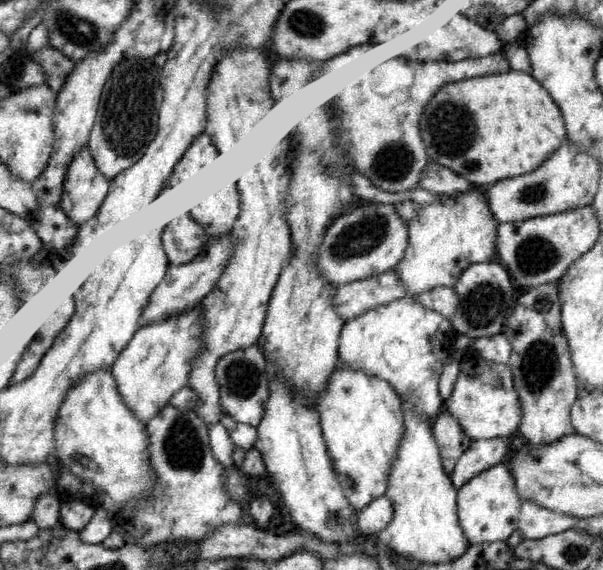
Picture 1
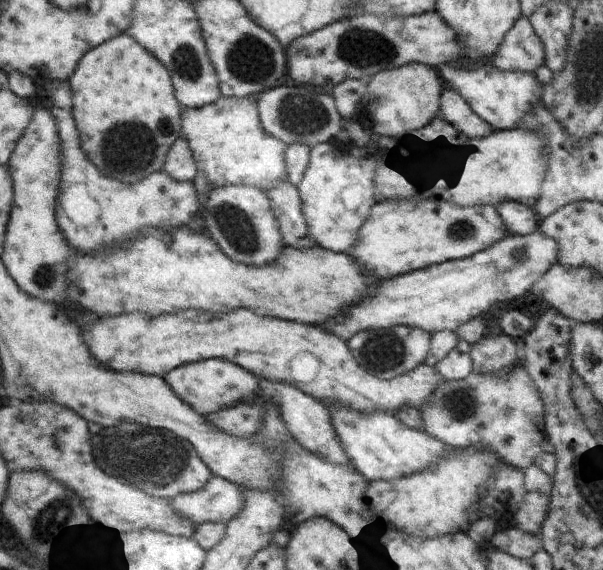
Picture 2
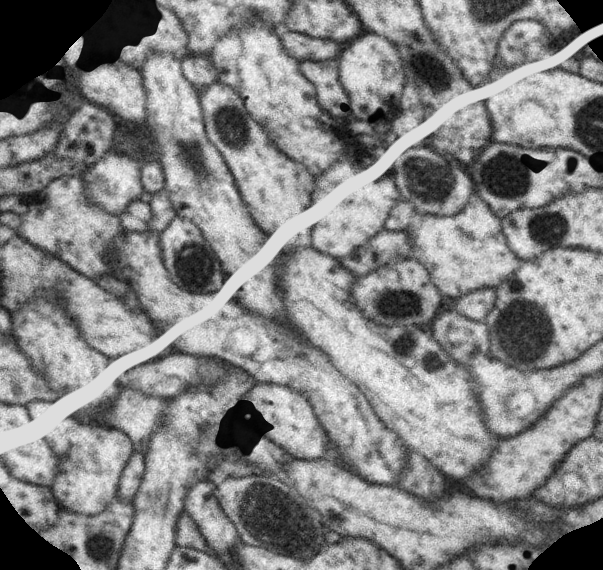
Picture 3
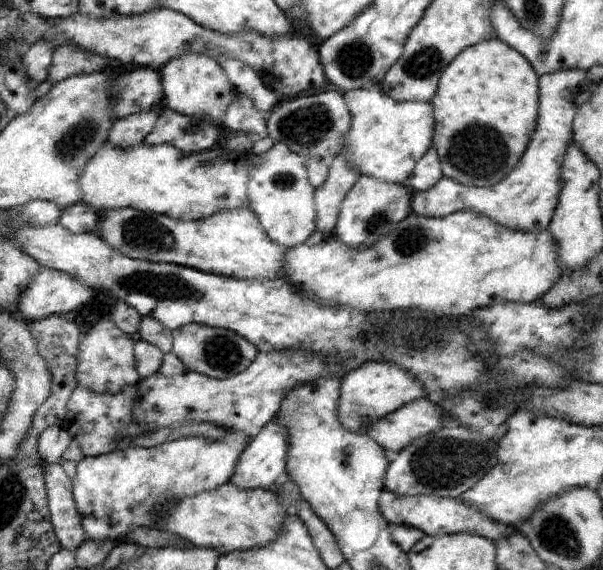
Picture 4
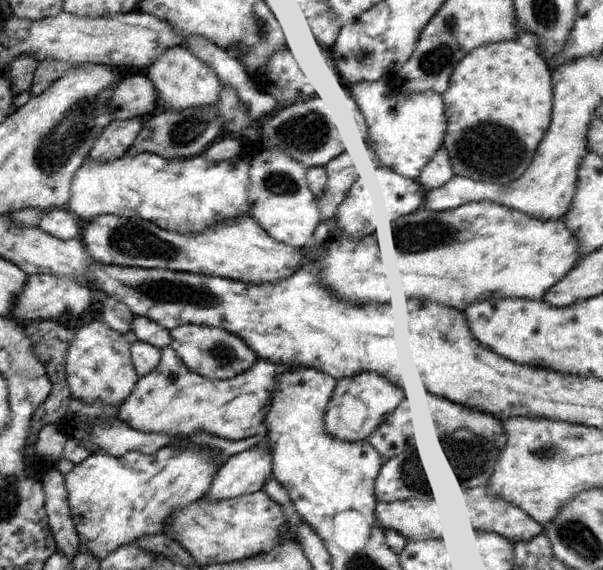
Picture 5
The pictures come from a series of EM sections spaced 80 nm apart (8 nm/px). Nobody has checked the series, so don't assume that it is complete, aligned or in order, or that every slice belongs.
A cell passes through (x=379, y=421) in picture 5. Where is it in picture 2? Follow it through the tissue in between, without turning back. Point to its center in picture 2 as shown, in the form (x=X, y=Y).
(x=208, y=386)

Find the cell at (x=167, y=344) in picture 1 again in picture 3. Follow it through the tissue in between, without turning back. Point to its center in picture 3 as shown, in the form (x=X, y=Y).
(x=17, y=274)

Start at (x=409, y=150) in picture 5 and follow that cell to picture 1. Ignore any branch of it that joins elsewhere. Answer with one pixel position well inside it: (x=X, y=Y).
(x=445, y=237)

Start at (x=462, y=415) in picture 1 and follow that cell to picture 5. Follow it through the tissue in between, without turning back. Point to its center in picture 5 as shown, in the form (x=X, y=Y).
(x=183, y=81)

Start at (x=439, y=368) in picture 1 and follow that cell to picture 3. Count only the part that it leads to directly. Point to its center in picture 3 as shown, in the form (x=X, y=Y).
(x=356, y=207)

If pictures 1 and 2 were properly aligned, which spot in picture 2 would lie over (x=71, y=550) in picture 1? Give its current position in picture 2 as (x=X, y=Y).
(x=564, y=512)

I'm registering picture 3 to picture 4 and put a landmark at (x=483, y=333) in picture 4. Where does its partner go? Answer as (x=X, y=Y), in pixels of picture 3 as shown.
(x=392, y=459)

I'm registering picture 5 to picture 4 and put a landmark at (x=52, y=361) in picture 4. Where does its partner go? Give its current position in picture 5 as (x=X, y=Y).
(x=44, y=364)

